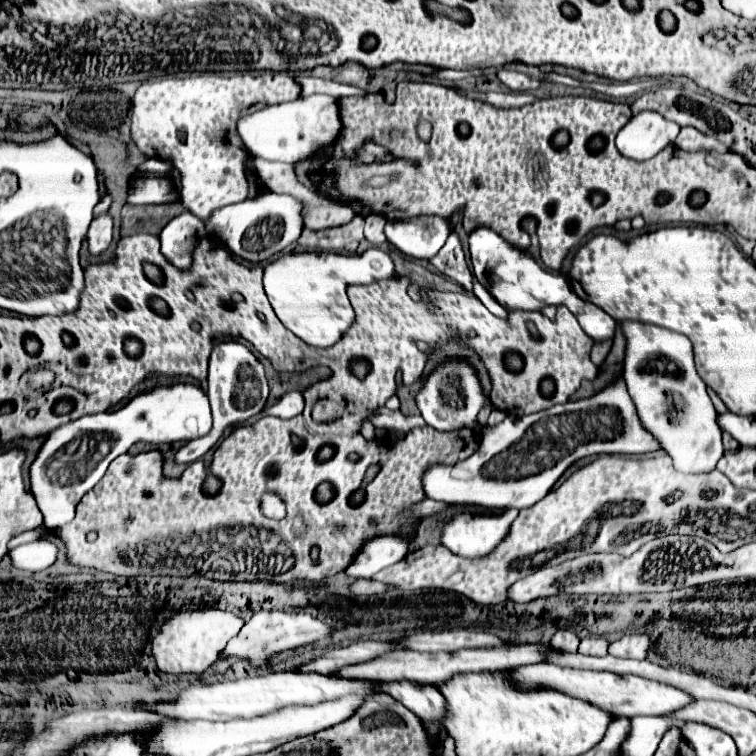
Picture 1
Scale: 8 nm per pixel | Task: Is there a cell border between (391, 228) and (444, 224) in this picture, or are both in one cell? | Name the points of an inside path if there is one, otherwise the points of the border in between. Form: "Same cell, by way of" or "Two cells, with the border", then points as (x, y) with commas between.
Same cell, by way of (394, 235), (434, 245)

